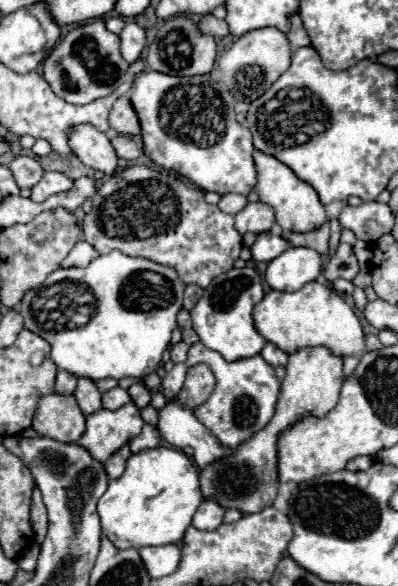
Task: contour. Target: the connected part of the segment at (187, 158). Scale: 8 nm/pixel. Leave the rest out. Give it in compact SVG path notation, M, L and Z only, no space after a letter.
M142 71L134 79L134 87L130 89L130 101L142 125L144 153L156 165L178 171L200 189L216 191L220 195L226 195L226 193L248 195L254 189L256 167L252 159L252 151L254 151L252 133L248 131L248 127L236 121L234 97L222 83L212 81L210 75L172 77L158 71Z

